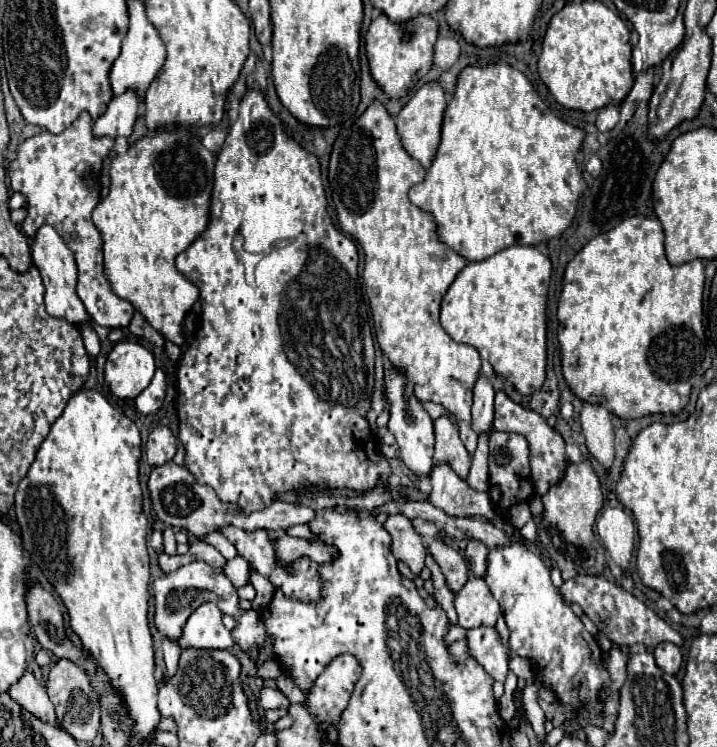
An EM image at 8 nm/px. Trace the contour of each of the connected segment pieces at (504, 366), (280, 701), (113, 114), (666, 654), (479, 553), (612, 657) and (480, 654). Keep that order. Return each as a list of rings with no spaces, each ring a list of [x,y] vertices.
[[[516,244],[496,252],[488,260],[468,262],[442,298],[440,320],[446,334],[456,342],[476,348],[480,356],[492,364],[494,372],[524,396],[538,392],[546,376],[546,298],[550,272],[552,266],[546,254],[542,254],[536,246]]]
[[[262,688],[260,690],[260,700],[258,704],[264,710],[272,710],[272,708],[288,708],[290,702],[288,698],[278,690],[278,688]]]
[[[128,90],[126,94],[112,98],[112,102],[108,104],[108,110],[92,126],[94,136],[98,136],[98,138],[100,136],[110,136],[110,138],[124,136],[124,138],[128,138],[132,134],[132,126],[136,122],[138,104],[140,104],[140,98],[136,96],[134,90]]]
[[[670,642],[658,644],[654,648],[654,658],[656,658],[656,664],[668,674],[676,674],[682,666],[682,652],[676,644],[670,644]]]
[[[470,540],[468,546],[466,546],[466,562],[468,562],[468,568],[474,576],[482,578],[484,572],[486,572],[486,566],[488,566],[488,548],[478,542],[478,540]]]
[[[614,646],[610,652],[606,652],[606,668],[612,678],[610,692],[616,692],[618,688],[622,688],[622,684],[626,680],[626,664],[628,664],[628,654],[624,654],[618,646]]]
[[[488,626],[466,630],[468,654],[494,678],[504,682],[508,672],[508,654],[502,642],[498,640],[498,632]]]

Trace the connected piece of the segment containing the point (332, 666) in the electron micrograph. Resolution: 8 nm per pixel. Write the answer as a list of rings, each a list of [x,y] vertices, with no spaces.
[[[340,654],[324,668],[324,672],[316,678],[312,688],[306,692],[306,710],[312,714],[314,724],[332,724],[334,726],[340,720],[344,708],[348,706],[348,700],[352,696],[358,676],[360,676],[360,664],[352,654]]]

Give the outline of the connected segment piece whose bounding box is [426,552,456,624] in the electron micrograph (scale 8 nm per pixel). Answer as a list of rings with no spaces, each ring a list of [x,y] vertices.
[[[428,552],[426,554],[426,566],[430,568],[430,572],[432,572],[432,582],[434,582],[434,598],[436,598],[436,602],[438,604],[442,604],[442,608],[444,608],[444,612],[448,614],[448,618],[450,618],[450,622],[454,624],[456,620],[456,610],[454,610],[454,592],[446,586],[446,580],[444,580],[444,576],[442,576],[442,572],[440,572],[440,566],[436,564],[436,560],[432,558],[432,554]]]

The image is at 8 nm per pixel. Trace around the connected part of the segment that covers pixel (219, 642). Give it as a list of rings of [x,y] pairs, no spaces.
[[[206,602],[198,606],[182,628],[182,636],[178,640],[180,648],[208,648],[208,650],[224,650],[234,646],[234,640],[226,626],[222,624],[222,612],[216,604]]]

